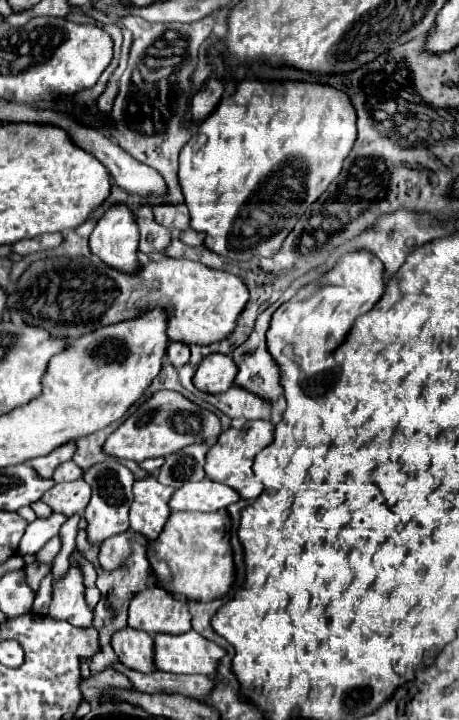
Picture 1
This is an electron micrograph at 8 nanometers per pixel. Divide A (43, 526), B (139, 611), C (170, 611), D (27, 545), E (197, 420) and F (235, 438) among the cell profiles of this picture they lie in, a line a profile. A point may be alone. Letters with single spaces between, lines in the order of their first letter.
A D
B C
E
F

